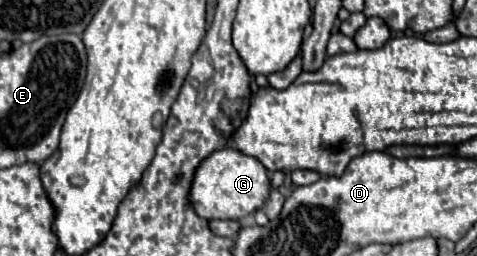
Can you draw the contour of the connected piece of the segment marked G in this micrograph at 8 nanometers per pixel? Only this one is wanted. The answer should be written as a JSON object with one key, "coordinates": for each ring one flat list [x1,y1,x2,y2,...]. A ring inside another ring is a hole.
{"coordinates":[[223,148,203,158,201,164,197,166,193,186,189,192,189,202,193,202,197,216,205,220,213,218,239,220,261,208,267,202,269,190,271,190,269,176,265,166,261,166,261,162,241,154,235,148]]}

